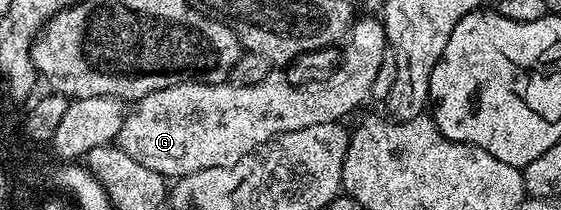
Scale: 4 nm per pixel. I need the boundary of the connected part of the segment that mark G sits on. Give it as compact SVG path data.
M368 17L372 19L357 18L353 22L351 31L346 36L346 42L343 44L344 56L340 59L340 68L332 71L328 75L328 80L312 79L309 83L300 83L295 87L286 76L283 70L273 69L266 77L262 77L262 81L257 83L233 83L225 81L222 83L183 83L182 85L170 85L166 89L158 89L154 93L150 93L146 97L135 100L131 104L130 110L125 114L122 129L116 135L115 142L126 153L130 153L130 157L134 157L134 161L142 161L142 165L146 165L146 169L154 169L158 174L165 177L179 177L181 175L189 175L190 173L198 173L202 169L214 169L215 167L229 167L238 161L242 161L244 155L250 155L253 151L257 151L261 145L273 139L275 135L282 133L290 133L298 129L306 129L310 125L326 125L327 123L338 123L347 120L347 115L351 111L356 111L364 102L369 102L372 86L374 85L374 77L378 77L378 69L382 65L382 57L386 53L388 47L388 38L384 35L384 25L379 18Z

